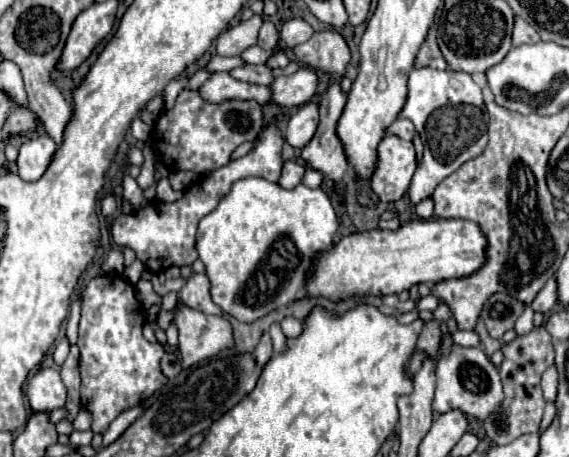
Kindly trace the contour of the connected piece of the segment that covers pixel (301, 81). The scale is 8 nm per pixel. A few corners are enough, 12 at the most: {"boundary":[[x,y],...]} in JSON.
{"boundary":[[313,68],[277,76],[273,102],[283,108],[307,104],[319,78]]}

